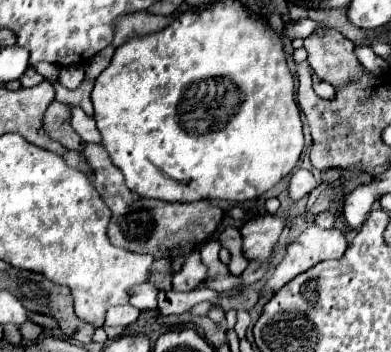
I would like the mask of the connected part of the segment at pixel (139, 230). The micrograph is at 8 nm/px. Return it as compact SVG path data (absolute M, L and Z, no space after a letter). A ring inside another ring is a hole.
M85 143L81 153L85 155L89 167L95 173L97 193L111 209L111 221L107 227L107 235L109 235L109 241L117 247L125 247L135 253L149 253L155 259L177 257L179 253L187 253L195 249L197 245L203 245L203 241L209 239L209 235L217 229L217 225L223 219L223 211L209 201L167 203L159 199L143 199L137 193L129 191L123 185L125 181L123 173L113 165L103 145Z

